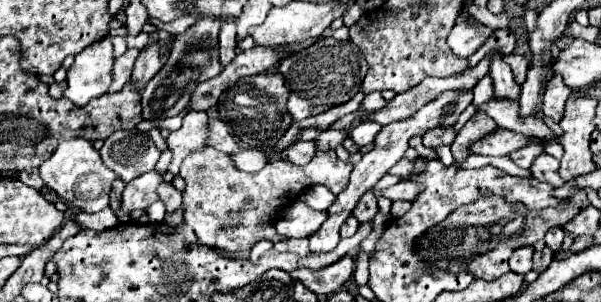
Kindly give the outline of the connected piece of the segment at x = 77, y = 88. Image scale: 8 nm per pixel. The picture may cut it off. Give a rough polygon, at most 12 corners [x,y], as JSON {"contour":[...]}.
{"contour":[[108,37],[76,55],[64,97],[82,107],[112,83]]}

